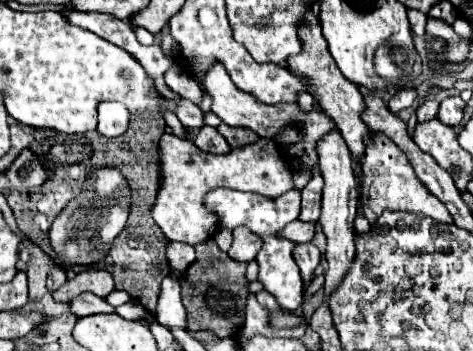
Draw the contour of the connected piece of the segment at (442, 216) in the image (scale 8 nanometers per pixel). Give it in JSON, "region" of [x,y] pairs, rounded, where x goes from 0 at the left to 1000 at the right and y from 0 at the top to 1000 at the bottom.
{"region":[[[784,376],[784,387],[772,393],[772,444],[763,456],[763,501],[759,507],[763,507],[759,587],[763,587],[767,615],[784,638],[814,598],[890,604],[932,638],[958,638],[958,621],[949,615],[941,581],[932,581],[932,570],[924,570],[911,547],[899,541],[899,524],[890,524],[890,513],[877,501],[860,444],[814,382]]]}

